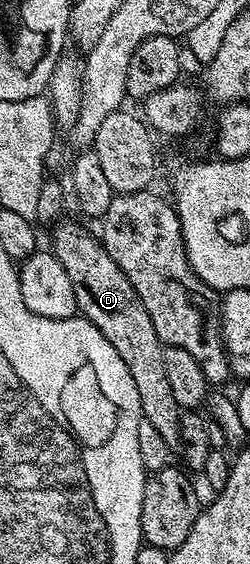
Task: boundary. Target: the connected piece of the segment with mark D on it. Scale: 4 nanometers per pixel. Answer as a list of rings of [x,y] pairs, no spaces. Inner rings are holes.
[[[57,222],[51,228],[50,250],[58,257],[58,261],[62,261],[62,269],[66,269],[70,285],[74,285],[76,310],[100,330],[102,337],[106,337],[114,349],[118,349],[118,357],[126,361],[126,369],[130,369],[130,377],[134,377],[134,389],[138,389],[143,422],[153,426],[162,435],[169,449],[175,448],[181,442],[182,409],[174,398],[174,392],[170,390],[164,360],[165,344],[160,342],[158,333],[154,333],[154,321],[150,313],[146,313],[146,305],[142,305],[134,285],[130,285],[126,273],[114,265],[114,257],[106,253],[99,238],[76,223],[64,222]]]

